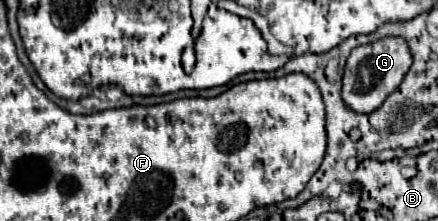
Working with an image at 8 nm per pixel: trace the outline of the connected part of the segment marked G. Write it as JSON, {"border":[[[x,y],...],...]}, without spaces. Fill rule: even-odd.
{"border":[[[385,36],[373,44],[357,46],[345,64],[343,94],[341,94],[345,104],[357,112],[377,110],[383,104],[383,100],[401,84],[411,64],[413,64],[413,56],[409,44],[401,36]]]}

